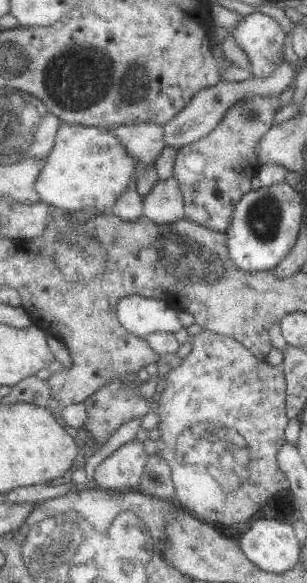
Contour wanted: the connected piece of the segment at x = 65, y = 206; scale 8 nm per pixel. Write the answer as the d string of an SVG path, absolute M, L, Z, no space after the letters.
M63 123L57 129L53 147L33 184L33 189L35 189L35 195L39 197L39 202L46 203L54 211L86 210L93 214L108 212L115 205L119 196L125 192L133 171L135 171L135 163L136 159L126 152L121 141L111 132L95 127Z

